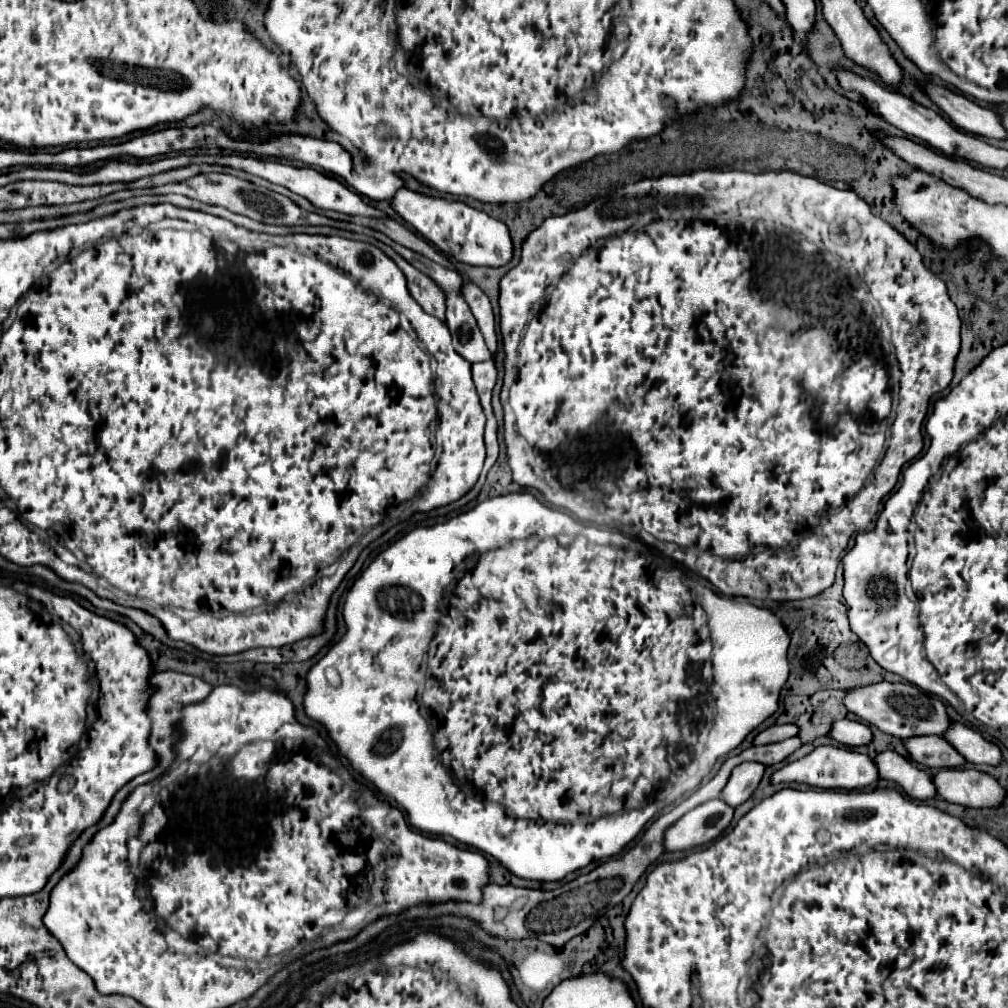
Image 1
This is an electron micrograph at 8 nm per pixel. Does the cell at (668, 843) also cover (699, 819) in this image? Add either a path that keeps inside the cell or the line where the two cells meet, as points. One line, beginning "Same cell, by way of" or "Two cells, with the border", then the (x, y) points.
Same cell, by way of (686, 838)

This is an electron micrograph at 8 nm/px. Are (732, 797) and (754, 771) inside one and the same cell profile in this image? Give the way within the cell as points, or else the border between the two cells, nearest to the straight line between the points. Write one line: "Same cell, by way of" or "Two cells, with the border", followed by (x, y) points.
Same cell, by way of (743, 782)

